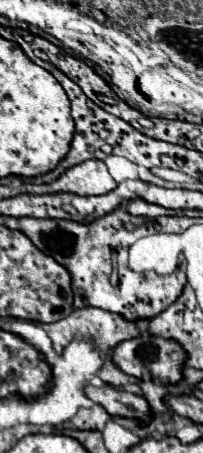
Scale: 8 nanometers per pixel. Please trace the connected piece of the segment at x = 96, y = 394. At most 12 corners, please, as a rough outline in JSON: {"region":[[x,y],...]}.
{"region":[[85,384],[85,396],[111,416],[149,422],[149,404],[111,384]]}

